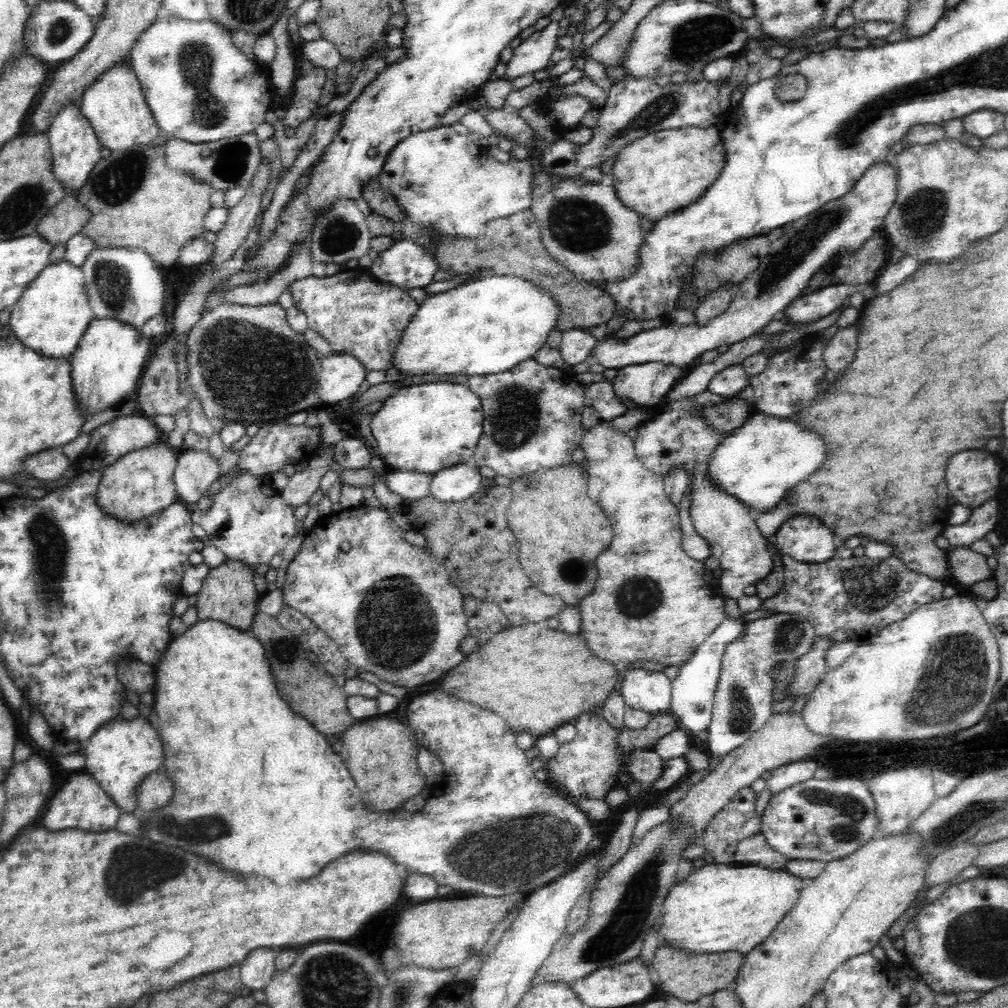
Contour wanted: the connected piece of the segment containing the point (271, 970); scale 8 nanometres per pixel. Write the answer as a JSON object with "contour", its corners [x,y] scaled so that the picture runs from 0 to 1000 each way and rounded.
{"contour":[[[266,940],[250,942],[237,957],[239,962],[239,973],[253,986],[260,984],[265,974],[274,963],[274,944]]]}

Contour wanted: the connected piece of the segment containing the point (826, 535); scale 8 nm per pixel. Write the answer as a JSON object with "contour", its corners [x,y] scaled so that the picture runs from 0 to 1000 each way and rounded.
{"contour":[[[806,511],[785,512],[772,524],[769,542],[803,561],[813,561],[829,552],[828,531]]]}

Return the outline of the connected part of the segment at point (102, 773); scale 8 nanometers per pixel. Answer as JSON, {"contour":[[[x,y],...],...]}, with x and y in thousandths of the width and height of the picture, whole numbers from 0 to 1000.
{"contour":[[[113,712],[109,716],[103,716],[95,727],[87,734],[84,742],[84,765],[99,777],[101,784],[105,784],[111,795],[121,807],[133,807],[136,802],[135,780],[139,780],[140,773],[149,769],[152,765],[163,763],[163,746],[158,726],[149,720],[149,715],[143,712],[133,714],[121,714]]]}

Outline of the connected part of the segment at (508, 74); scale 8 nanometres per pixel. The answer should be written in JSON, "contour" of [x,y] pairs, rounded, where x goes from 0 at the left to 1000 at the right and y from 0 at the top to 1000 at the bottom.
{"contour":[[[546,21],[541,28],[531,31],[525,38],[517,39],[517,43],[509,48],[510,56],[503,63],[499,77],[507,80],[520,73],[535,72],[546,66],[548,50],[554,40],[554,23]]]}

